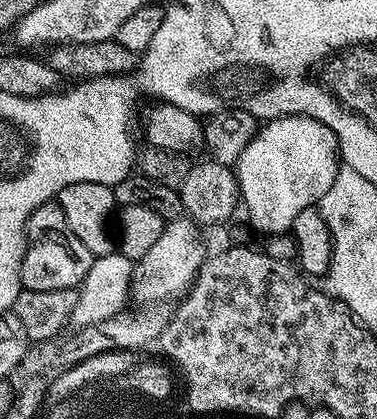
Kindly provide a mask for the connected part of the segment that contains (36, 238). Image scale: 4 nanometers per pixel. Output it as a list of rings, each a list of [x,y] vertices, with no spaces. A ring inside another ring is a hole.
[[[58,201],[42,203],[33,209],[27,222],[27,248],[23,254],[19,282],[29,291],[78,288],[85,273],[89,273],[92,258],[91,251],[81,245],[77,233],[69,229],[69,221],[65,221],[65,213],[61,213]]]

